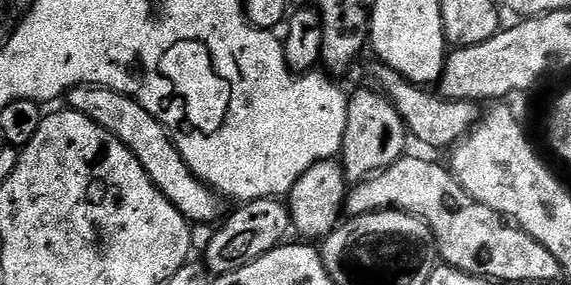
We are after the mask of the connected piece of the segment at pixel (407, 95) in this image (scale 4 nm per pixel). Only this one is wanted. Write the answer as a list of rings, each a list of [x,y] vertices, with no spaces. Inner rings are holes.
[[[375,65],[373,85],[390,99],[391,104],[400,112],[402,123],[405,124],[409,137],[426,146],[435,146],[442,150],[453,147],[462,141],[478,124],[480,106],[477,102],[453,102],[437,93],[429,94],[429,89],[415,86],[406,81],[390,66]]]

